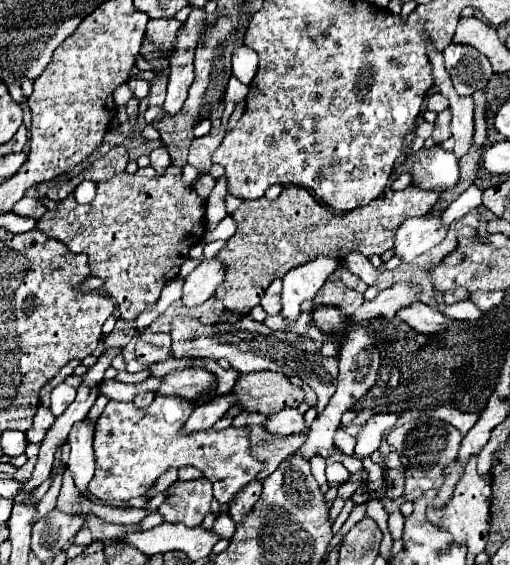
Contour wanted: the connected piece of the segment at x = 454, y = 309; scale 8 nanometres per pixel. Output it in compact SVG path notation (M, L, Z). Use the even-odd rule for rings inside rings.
M461 301L455 305L435 305L443 315L453 317L453 319L465 319L465 321L479 321L483 317L483 311L477 309L475 303L471 301Z

